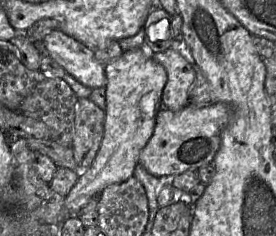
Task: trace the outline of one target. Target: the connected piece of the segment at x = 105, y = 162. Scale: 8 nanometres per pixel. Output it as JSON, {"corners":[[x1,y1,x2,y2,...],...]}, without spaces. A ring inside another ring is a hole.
{"corners":[[142,48,123,52,119,58,104,64,104,67,106,73,106,85,104,87,106,108,104,110,105,124,102,142,93,163,79,173,75,185,68,195,65,196,65,218,79,216,80,209,93,197,97,197,106,186,124,182,134,175,135,167,139,163,140,151,154,132,156,114,161,108,164,108,161,105,161,95,167,82,166,70,153,57,148,58]]}

